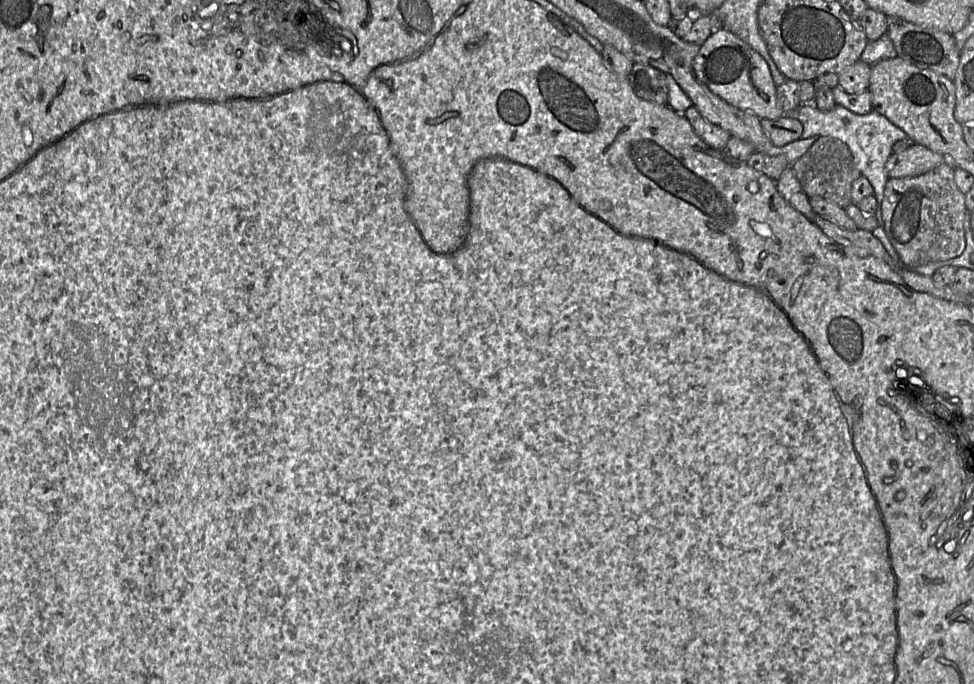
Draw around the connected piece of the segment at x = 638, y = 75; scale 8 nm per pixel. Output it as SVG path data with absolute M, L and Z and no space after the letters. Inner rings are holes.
M634 63L627 79L640 99L667 105L668 86L665 74L652 66Z

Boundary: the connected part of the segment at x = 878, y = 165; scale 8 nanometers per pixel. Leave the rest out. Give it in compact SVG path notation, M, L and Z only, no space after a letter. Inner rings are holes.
M814 102L809 105L801 105L795 113L786 117L797 118L802 124L803 132L800 139L808 139L813 136L830 136L847 144L853 155L855 166L873 187L874 196L878 201L878 212L875 216L879 226L882 226L880 204L884 196L885 185L889 179L885 164L893 153L894 143L909 139L907 134L877 111L872 110L868 114L859 115L839 105L836 105L830 111L820 111Z

